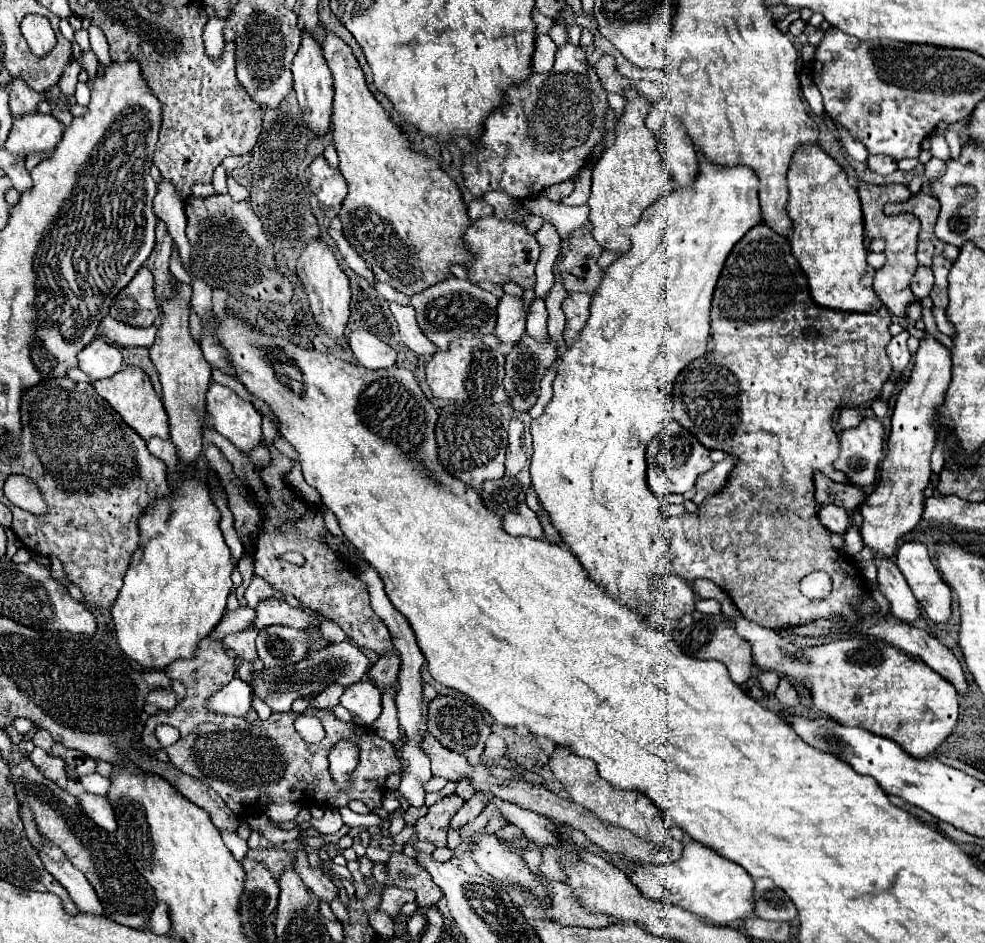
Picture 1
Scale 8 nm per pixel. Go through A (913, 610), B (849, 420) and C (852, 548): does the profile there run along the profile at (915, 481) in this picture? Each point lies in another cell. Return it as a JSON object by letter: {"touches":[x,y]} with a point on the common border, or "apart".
{"A":{"touches":[885,557]},"B":"apart","C":{"touches":[860,536]}}

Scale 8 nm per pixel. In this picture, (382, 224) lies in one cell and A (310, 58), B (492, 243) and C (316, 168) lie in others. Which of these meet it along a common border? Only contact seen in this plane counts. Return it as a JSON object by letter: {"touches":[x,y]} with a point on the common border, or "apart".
{"A":{"touches":[332,83]},"B":{"touches":[466,245]},"C":{"touches":[346,185]}}

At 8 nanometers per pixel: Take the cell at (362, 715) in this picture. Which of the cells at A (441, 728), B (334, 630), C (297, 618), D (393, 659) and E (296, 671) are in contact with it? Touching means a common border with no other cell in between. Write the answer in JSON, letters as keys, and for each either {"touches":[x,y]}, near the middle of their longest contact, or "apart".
{"A":"apart","B":"apart","C":"apart","D":{"touches":[373,682]},"E":{"touches":[356,681]}}

